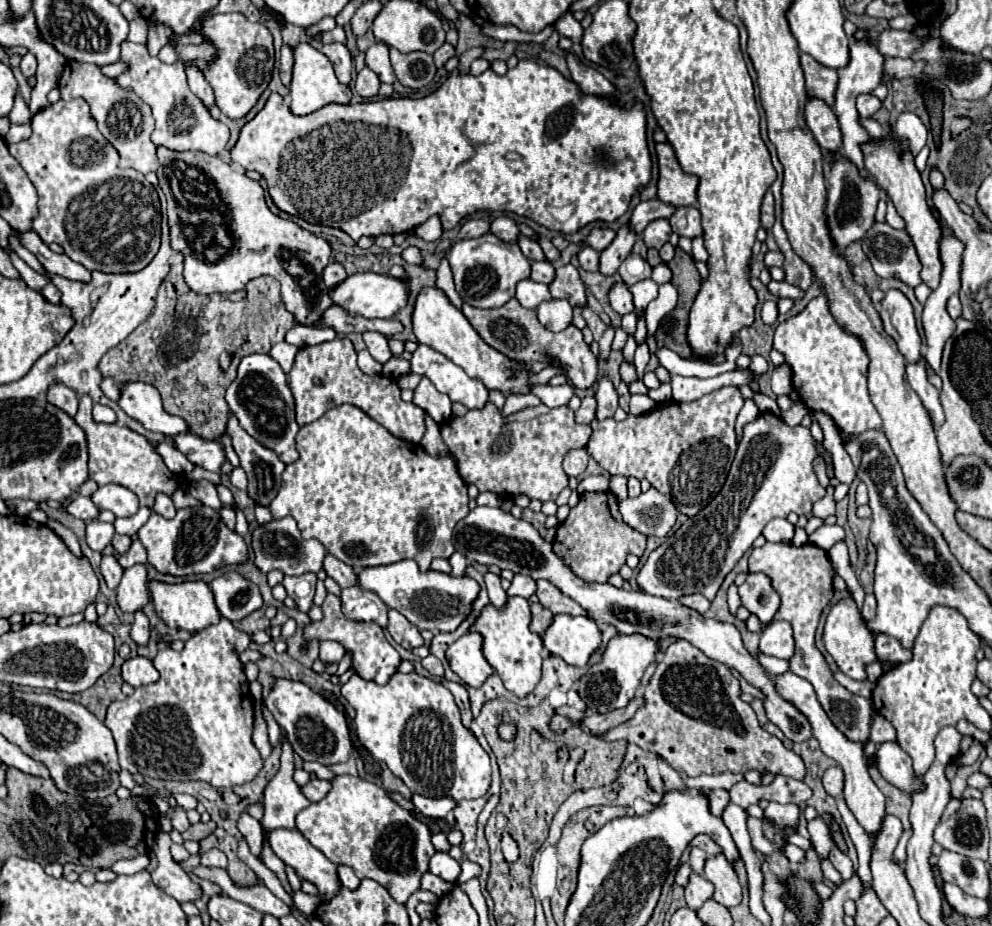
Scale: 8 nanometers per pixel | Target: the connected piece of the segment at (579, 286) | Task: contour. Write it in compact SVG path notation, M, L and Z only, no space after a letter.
M572 264L556 268L556 278L548 284L552 298L568 298L572 306L584 306L586 304L586 292L584 284L580 280L578 270Z

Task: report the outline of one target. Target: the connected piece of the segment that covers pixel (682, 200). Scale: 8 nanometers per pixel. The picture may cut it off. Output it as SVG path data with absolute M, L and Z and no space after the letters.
M656 144L658 154L658 198L672 206L696 204L696 176L684 174L670 144Z

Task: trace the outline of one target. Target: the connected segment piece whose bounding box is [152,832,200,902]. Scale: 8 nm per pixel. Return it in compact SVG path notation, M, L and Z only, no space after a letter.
M159 832L152 846L158 854L158 868L152 872L152 882L178 902L192 902L200 898L200 888L190 880L190 876L172 860L170 846L172 840L166 832Z

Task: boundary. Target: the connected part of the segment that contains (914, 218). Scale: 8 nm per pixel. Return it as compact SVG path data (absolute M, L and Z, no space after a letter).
M890 134L882 140L870 140L860 144L862 154L864 154L864 166L870 172L870 176L876 180L878 188L882 188L890 200L894 202L900 218L904 218L906 222L906 232L910 234L918 258L922 262L922 280L930 286L930 288L938 288L940 284L940 276L942 276L942 260L940 260L940 240L942 240L942 226L940 220L932 214L928 202L926 202L926 190L922 184L922 176L918 172L918 168L914 166L914 156L908 148L908 142Z

